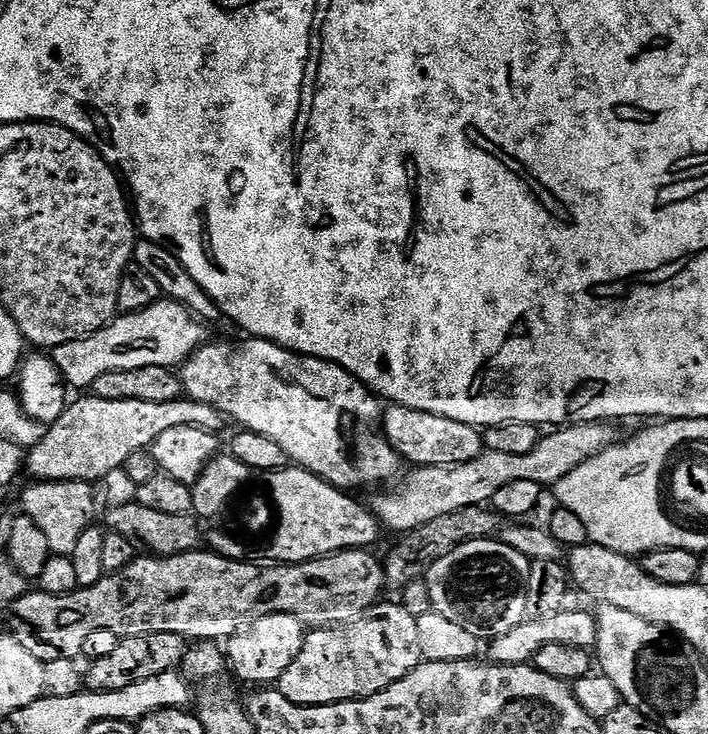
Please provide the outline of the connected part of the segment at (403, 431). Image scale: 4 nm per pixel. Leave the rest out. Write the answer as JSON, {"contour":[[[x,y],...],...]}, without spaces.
{"contour":[[[389,403],[382,412],[384,437],[400,455],[401,461],[422,468],[465,464],[477,460],[485,451],[481,429],[466,422],[454,422],[454,418],[442,418],[422,410],[407,408],[401,404]]]}

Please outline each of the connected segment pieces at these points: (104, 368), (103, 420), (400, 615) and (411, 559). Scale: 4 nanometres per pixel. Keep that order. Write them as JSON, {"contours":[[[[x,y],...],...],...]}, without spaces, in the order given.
{"contours":[[[[161,298],[157,304],[137,312],[117,315],[112,323],[89,336],[59,344],[51,349],[52,361],[69,385],[80,390],[91,389],[104,372],[134,370],[142,366],[172,368],[181,365],[194,349],[205,343],[205,325],[177,300]]],[[[84,394],[81,400],[67,405],[64,413],[52,424],[47,425],[44,437],[38,440],[26,452],[26,472],[40,482],[65,482],[64,480],[96,480],[103,481],[112,468],[123,468],[130,454],[151,449],[152,443],[162,434],[162,430],[170,430],[170,426],[188,426],[194,424],[207,432],[223,433],[226,417],[212,404],[181,398],[170,402],[146,402],[145,400],[111,400],[95,394]]],[[[377,602],[361,616],[345,624],[312,628],[298,650],[298,658],[286,666],[278,690],[290,702],[302,706],[364,700],[386,690],[422,662],[418,646],[418,622],[400,602]]],[[[484,506],[475,508],[463,508],[450,514],[442,514],[442,518],[434,518],[434,522],[426,522],[420,528],[401,535],[396,544],[388,552],[388,557],[383,557],[384,583],[389,589],[403,590],[408,583],[423,577],[428,567],[438,558],[445,556],[450,550],[454,550],[460,544],[471,540],[486,540],[495,537],[498,532],[498,516],[495,511]]]]}

